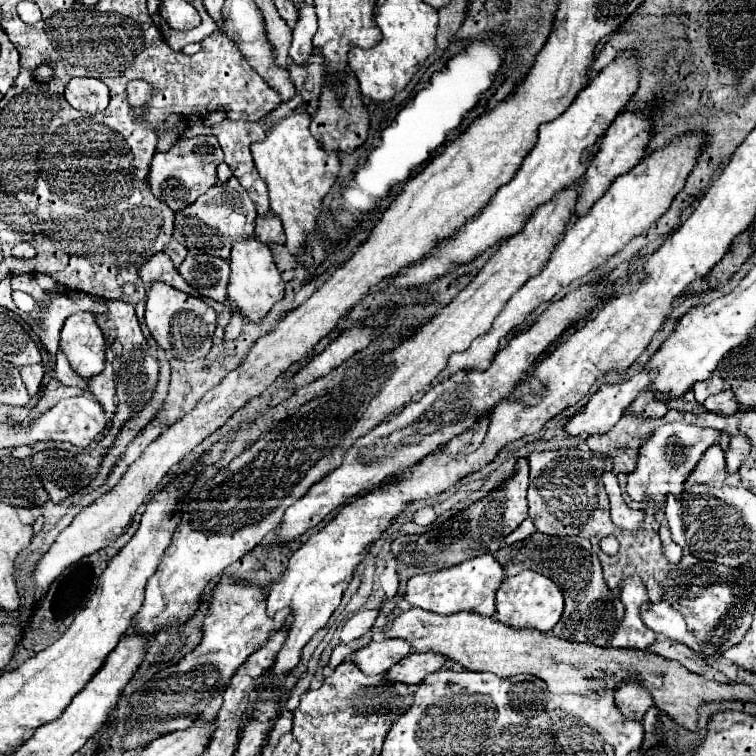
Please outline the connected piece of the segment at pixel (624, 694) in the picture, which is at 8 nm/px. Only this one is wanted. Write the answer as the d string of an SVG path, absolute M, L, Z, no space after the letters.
M627 680L615 690L615 704L627 718L641 720L647 708L653 706L653 698L649 696L649 690L641 682Z

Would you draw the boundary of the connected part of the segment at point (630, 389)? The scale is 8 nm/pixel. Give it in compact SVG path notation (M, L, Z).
M649 368L635 372L633 378L627 382L615 382L615 384L603 384L585 406L583 412L577 412L567 424L565 430L569 434L577 436L589 436L589 434L603 434L609 432L625 408L637 398L641 390L645 390L653 380L657 372L651 372Z

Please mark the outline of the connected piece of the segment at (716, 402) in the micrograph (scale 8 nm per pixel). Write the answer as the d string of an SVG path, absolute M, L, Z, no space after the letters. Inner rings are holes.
M723 390L723 392L715 394L715 396L709 396L703 404L705 404L705 408L709 412L717 412L721 416L731 416L741 408L735 394L733 394L733 390Z

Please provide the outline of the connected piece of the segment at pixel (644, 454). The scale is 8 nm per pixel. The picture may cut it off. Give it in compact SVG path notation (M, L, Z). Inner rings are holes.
M669 422L661 428L655 428L645 440L645 444L639 448L637 468L629 474L629 480L627 480L627 494L633 500L647 500L645 494L649 494L653 496L649 500L655 500L659 504L667 498L667 494L673 494L675 498L679 498L679 494L683 492L683 482L687 480L689 472L695 468L703 452L709 446L713 446L717 440L719 440L717 430L699 428L685 422Z

